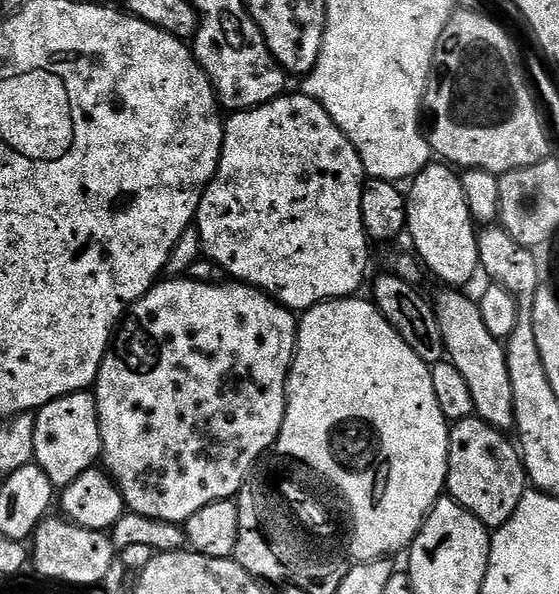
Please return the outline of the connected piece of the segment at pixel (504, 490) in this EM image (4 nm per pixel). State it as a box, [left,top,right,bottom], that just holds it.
[445,417,527,529]

